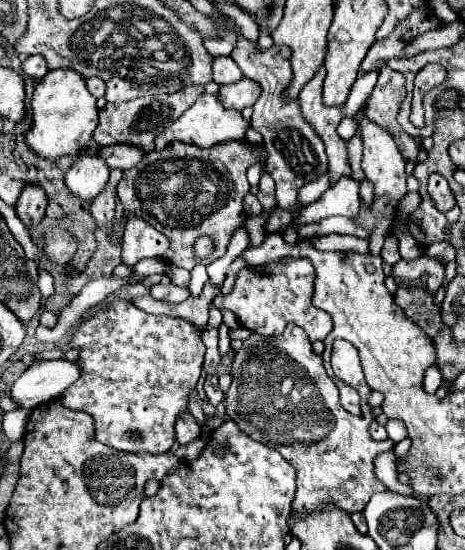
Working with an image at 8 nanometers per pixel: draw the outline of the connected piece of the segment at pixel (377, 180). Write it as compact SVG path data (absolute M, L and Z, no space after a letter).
M355 114L353 120L357 122L357 128L359 128L359 136L363 140L363 172L365 176L375 184L375 202L373 202L373 214L377 218L377 230L373 230L373 236L375 238L369 238L369 254L371 256L379 256L381 254L381 248L383 248L383 240L385 240L385 234L389 232L391 228L391 222L393 222L393 216L395 216L395 208L399 204L399 200L407 194L407 176L405 176L405 160L401 158L395 142L393 142L393 136L381 128L379 124L375 124L373 120L369 120L365 114Z

